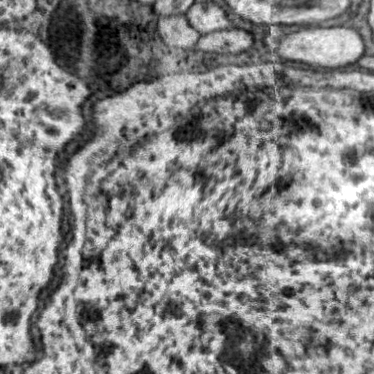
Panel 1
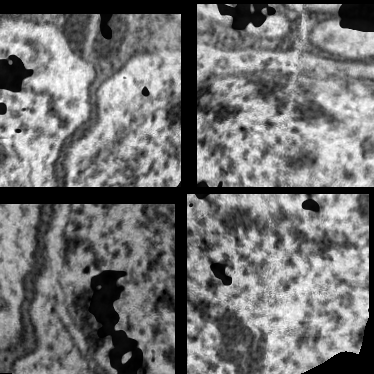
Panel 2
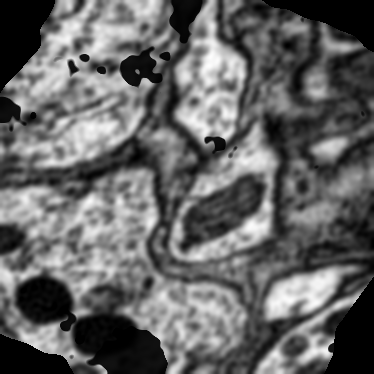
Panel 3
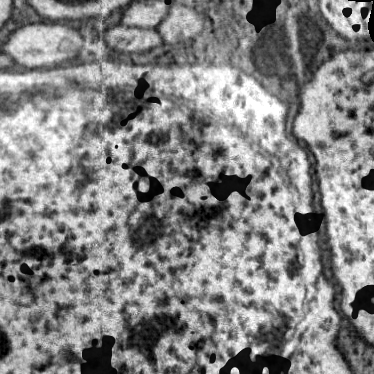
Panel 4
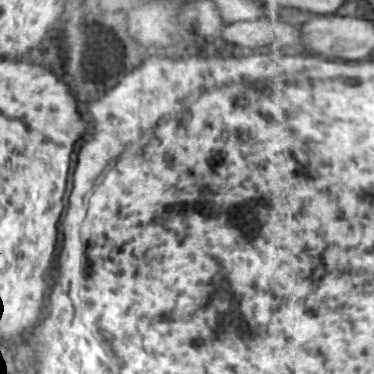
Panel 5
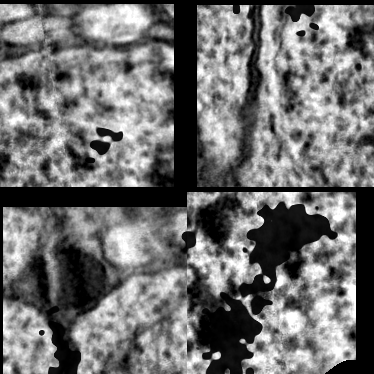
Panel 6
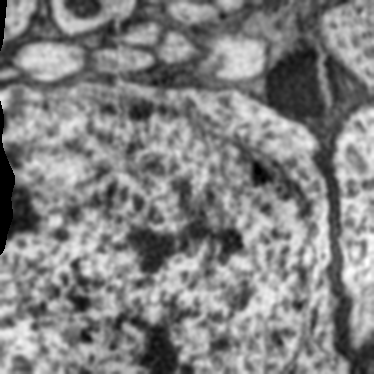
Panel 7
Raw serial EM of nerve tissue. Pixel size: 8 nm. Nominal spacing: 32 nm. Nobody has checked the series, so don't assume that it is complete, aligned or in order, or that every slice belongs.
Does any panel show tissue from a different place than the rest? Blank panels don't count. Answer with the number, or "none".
3

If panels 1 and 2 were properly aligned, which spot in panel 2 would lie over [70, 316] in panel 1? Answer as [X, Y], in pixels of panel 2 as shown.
[62, 306]

